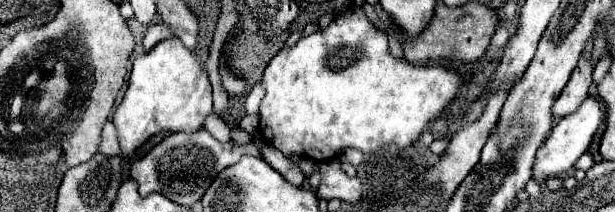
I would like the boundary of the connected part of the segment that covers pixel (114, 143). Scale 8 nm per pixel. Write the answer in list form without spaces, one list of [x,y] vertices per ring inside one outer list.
[[[110,121],[104,123],[104,129],[102,129],[102,141],[98,145],[98,153],[106,155],[106,157],[112,157],[112,155],[120,155],[120,147],[118,147],[118,137],[116,137],[116,129]]]

